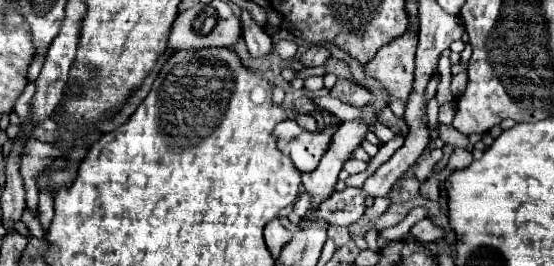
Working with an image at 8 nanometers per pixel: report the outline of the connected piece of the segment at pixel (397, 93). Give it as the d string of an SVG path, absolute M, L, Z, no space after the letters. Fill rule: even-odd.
M409 29L403 37L385 45L377 57L365 65L365 73L377 79L389 93L391 101L405 101L413 89L417 35Z

